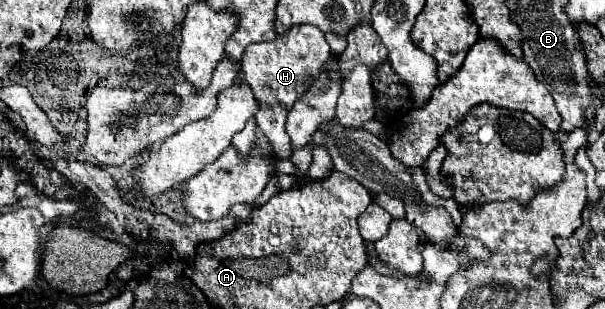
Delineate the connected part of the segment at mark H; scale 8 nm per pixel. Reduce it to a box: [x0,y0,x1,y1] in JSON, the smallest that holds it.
[240,24,330,160]

